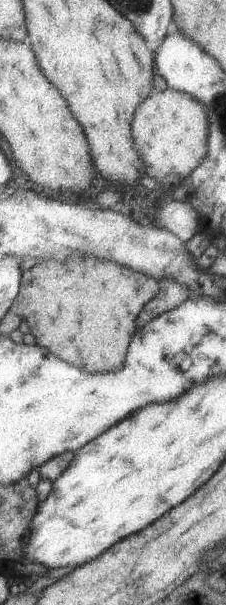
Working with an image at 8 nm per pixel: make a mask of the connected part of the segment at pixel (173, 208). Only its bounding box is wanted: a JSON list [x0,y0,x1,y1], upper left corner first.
[155,199,202,243]

